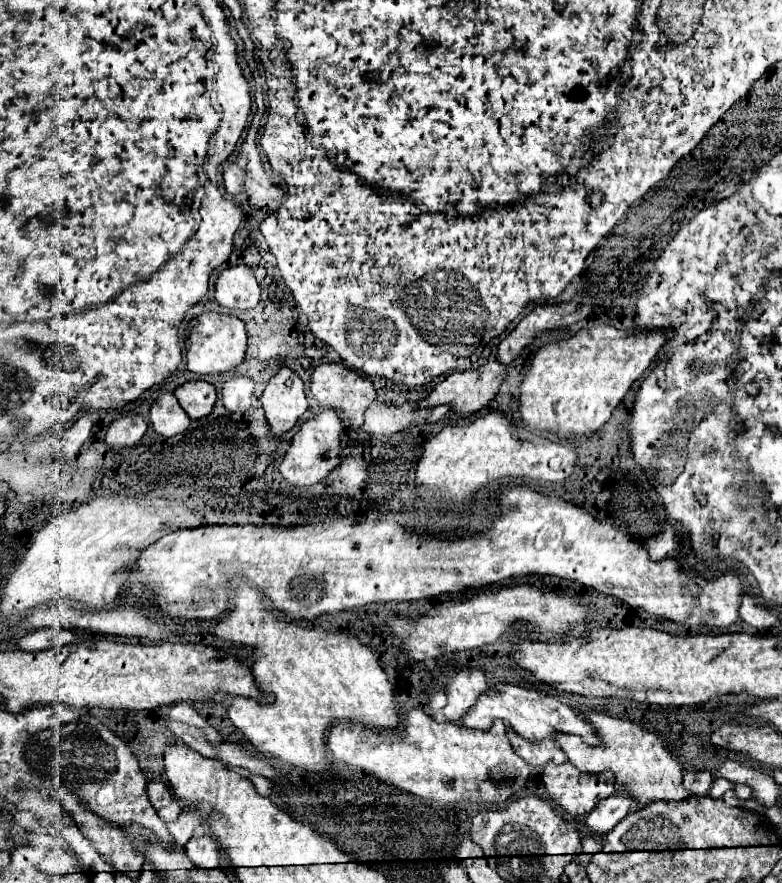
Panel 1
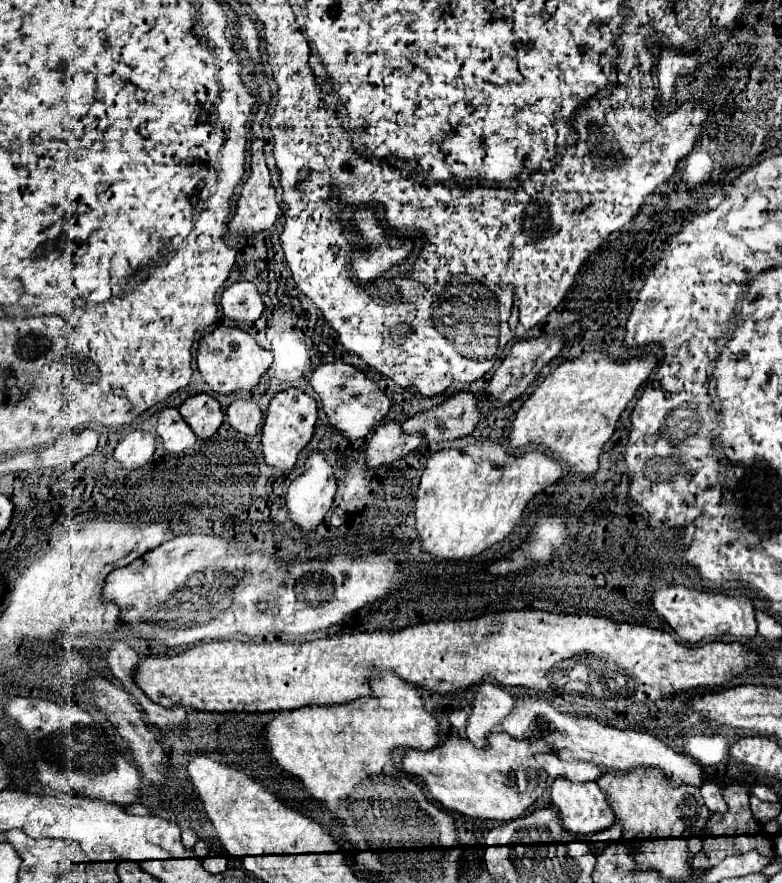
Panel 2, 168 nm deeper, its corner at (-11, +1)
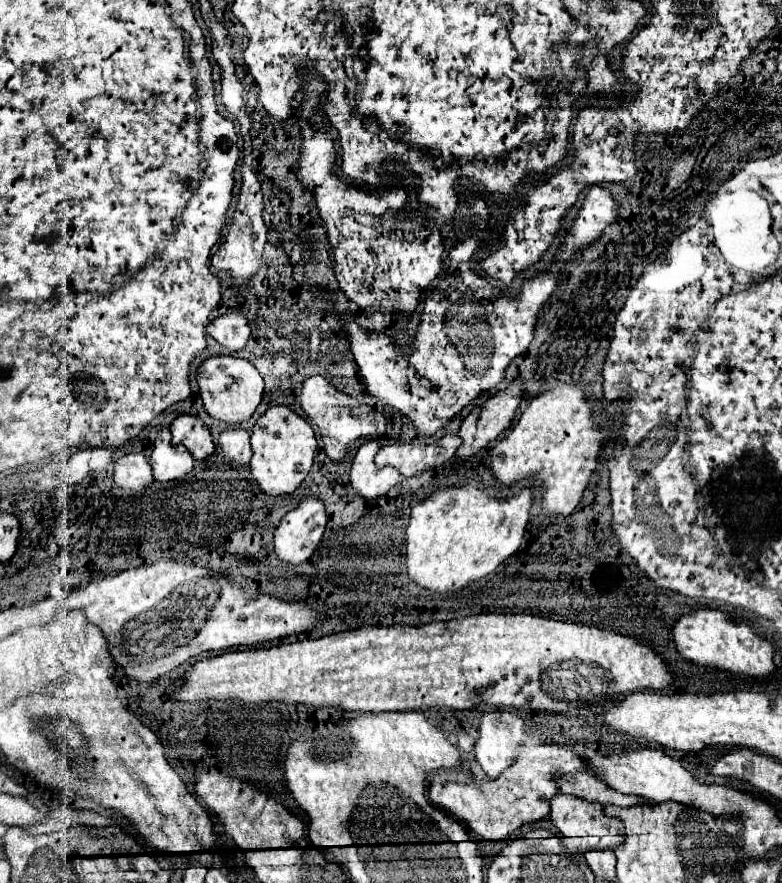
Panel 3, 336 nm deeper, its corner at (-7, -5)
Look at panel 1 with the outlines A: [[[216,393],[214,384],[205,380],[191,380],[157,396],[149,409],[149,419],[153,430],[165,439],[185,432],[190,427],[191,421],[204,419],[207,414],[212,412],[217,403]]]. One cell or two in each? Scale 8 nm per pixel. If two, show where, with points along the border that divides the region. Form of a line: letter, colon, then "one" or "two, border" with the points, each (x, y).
A: two, border (172, 390), (177, 402), (191, 420)

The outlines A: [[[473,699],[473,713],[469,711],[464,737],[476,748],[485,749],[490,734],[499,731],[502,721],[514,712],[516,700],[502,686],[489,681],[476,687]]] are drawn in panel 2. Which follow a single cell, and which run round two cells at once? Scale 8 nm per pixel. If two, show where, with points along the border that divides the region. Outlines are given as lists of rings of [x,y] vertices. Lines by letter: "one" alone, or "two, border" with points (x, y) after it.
A: one

